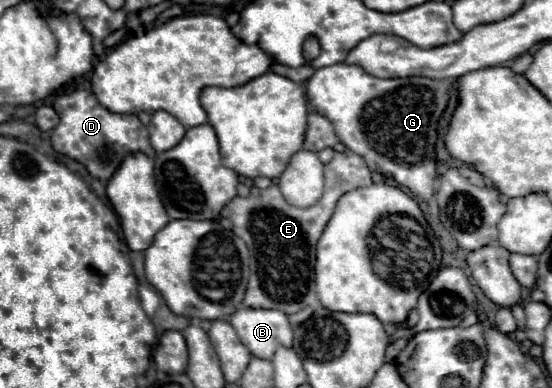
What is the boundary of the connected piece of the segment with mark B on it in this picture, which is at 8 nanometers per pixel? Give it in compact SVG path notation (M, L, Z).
M238 308L228 322L236 328L242 344L256 358L272 360L280 346L292 346L292 326L284 312Z

